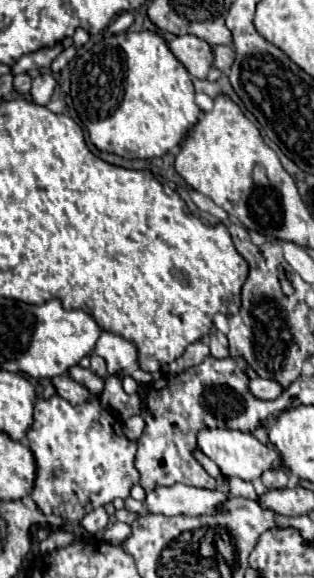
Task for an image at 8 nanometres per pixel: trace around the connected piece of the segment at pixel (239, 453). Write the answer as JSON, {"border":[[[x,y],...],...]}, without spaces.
{"border":[[[201,430],[199,432],[199,448],[201,452],[211,458],[219,468],[223,476],[237,476],[241,480],[255,480],[267,470],[285,470],[281,454],[277,450],[269,450],[265,444],[261,444],[253,434],[239,432],[239,430]]]}

